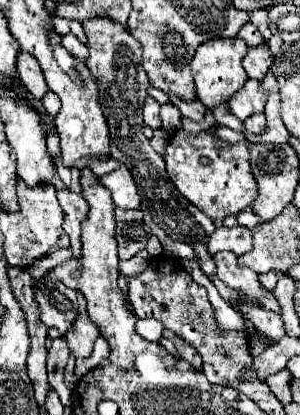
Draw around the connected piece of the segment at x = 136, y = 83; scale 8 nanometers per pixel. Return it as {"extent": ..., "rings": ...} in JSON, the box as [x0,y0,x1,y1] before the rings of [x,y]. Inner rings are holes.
{"extent":[84,18,246,300],"rings":[[[92,18],[90,22],[84,24],[84,32],[88,38],[88,50],[90,50],[90,58],[86,60],[86,66],[92,72],[92,76],[96,78],[100,106],[104,110],[104,116],[106,116],[108,128],[110,128],[110,138],[112,138],[110,156],[118,162],[124,162],[128,166],[128,170],[132,172],[134,182],[140,190],[140,198],[142,198],[140,210],[144,214],[150,212],[152,220],[162,230],[166,228],[166,232],[174,240],[180,240],[180,242],[186,242],[192,246],[194,254],[198,256],[202,272],[214,282],[214,286],[218,288],[218,292],[224,300],[246,298],[246,296],[240,296],[238,290],[228,288],[224,282],[220,282],[218,279],[215,263],[206,250],[208,238],[214,232],[212,220],[206,214],[202,214],[196,206],[192,206],[184,196],[180,196],[180,192],[176,190],[176,186],[170,182],[170,178],[166,174],[164,158],[158,152],[154,152],[154,148],[150,146],[150,140],[142,134],[140,114],[144,108],[144,100],[148,96],[146,90],[148,90],[150,82],[142,68],[140,44],[122,24],[112,22],[110,18]]]}

